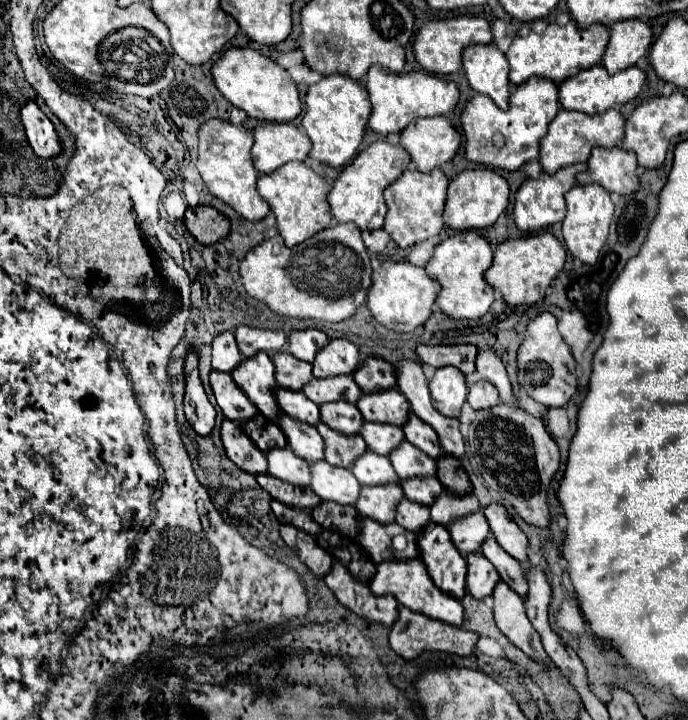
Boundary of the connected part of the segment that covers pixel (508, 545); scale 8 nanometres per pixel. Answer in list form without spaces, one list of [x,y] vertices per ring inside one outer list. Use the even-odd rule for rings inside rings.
[[[490,503],[484,509],[484,515],[490,523],[490,529],[498,541],[498,545],[512,555],[516,561],[520,561],[524,567],[528,567],[530,557],[528,557],[528,539],[520,531],[520,527],[514,523],[514,519],[508,515],[506,507],[500,503]]]

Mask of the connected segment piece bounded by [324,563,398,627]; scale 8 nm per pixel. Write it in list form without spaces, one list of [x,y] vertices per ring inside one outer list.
[[[334,563],[324,581],[336,599],[356,615],[386,627],[392,627],[392,623],[398,619],[398,601],[392,595],[376,597],[368,585],[352,579],[344,565]]]

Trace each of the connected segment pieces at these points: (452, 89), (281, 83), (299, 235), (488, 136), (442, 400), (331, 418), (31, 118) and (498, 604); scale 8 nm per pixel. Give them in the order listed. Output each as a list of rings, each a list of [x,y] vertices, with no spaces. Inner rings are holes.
[[[376,65],[368,69],[364,87],[372,103],[368,127],[380,135],[400,133],[412,119],[418,119],[418,117],[444,115],[454,109],[460,95],[458,87],[452,81],[444,81],[436,75],[424,73],[423,70],[412,71],[412,73],[390,73],[390,71],[384,71],[382,67],[378,69]]]
[[[234,47],[228,49],[212,67],[212,79],[218,91],[238,109],[246,111],[248,117],[260,121],[292,121],[300,113],[300,97],[288,71],[276,65],[272,59],[260,55],[254,49]]]
[[[290,161],[268,175],[260,175],[256,189],[260,197],[270,205],[270,211],[276,217],[278,233],[284,239],[286,247],[294,247],[310,239],[312,235],[316,235],[318,231],[326,229],[332,223],[330,205],[326,201],[330,183],[324,177],[316,175],[306,163]]]
[[[528,79],[528,83],[514,87],[510,93],[508,111],[500,111],[490,97],[476,95],[476,105],[468,103],[460,117],[466,161],[492,169],[520,169],[524,163],[538,157],[538,141],[546,135],[558,109],[558,87],[550,79]],[[496,133],[504,137],[502,147],[496,147],[492,141]]]
[[[440,367],[430,379],[432,405],[446,417],[460,417],[460,409],[466,401],[468,387],[462,371],[456,367]]]
[[[336,401],[336,403],[326,403],[320,407],[322,423],[326,423],[330,429],[336,429],[346,435],[356,435],[360,427],[364,425],[364,417],[360,409],[348,401]]]
[[[28,99],[20,107],[20,123],[22,123],[24,133],[28,137],[28,143],[36,155],[54,157],[60,153],[60,143],[58,143],[58,135],[54,131],[54,125],[40,111],[36,101]]]
[[[498,583],[494,593],[494,621],[496,627],[512,641],[516,647],[520,647],[530,659],[536,659],[536,663],[544,667],[552,667],[552,659],[544,655],[544,647],[540,643],[540,637],[536,629],[530,625],[524,609],[524,599],[516,595],[506,583]]]

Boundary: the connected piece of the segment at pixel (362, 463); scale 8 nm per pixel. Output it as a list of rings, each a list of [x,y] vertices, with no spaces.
[[[366,451],[360,459],[356,459],[356,463],[350,469],[360,485],[376,487],[376,485],[388,485],[388,483],[402,483],[390,459],[384,455],[376,455],[372,451]]]

